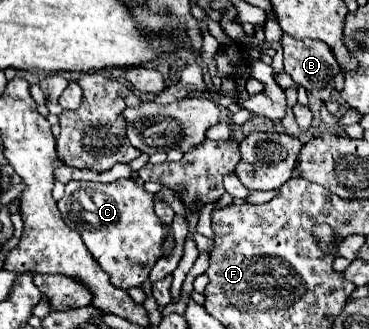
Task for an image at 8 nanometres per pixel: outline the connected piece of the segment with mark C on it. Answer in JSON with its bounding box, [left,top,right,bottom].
[57,179,167,289]

